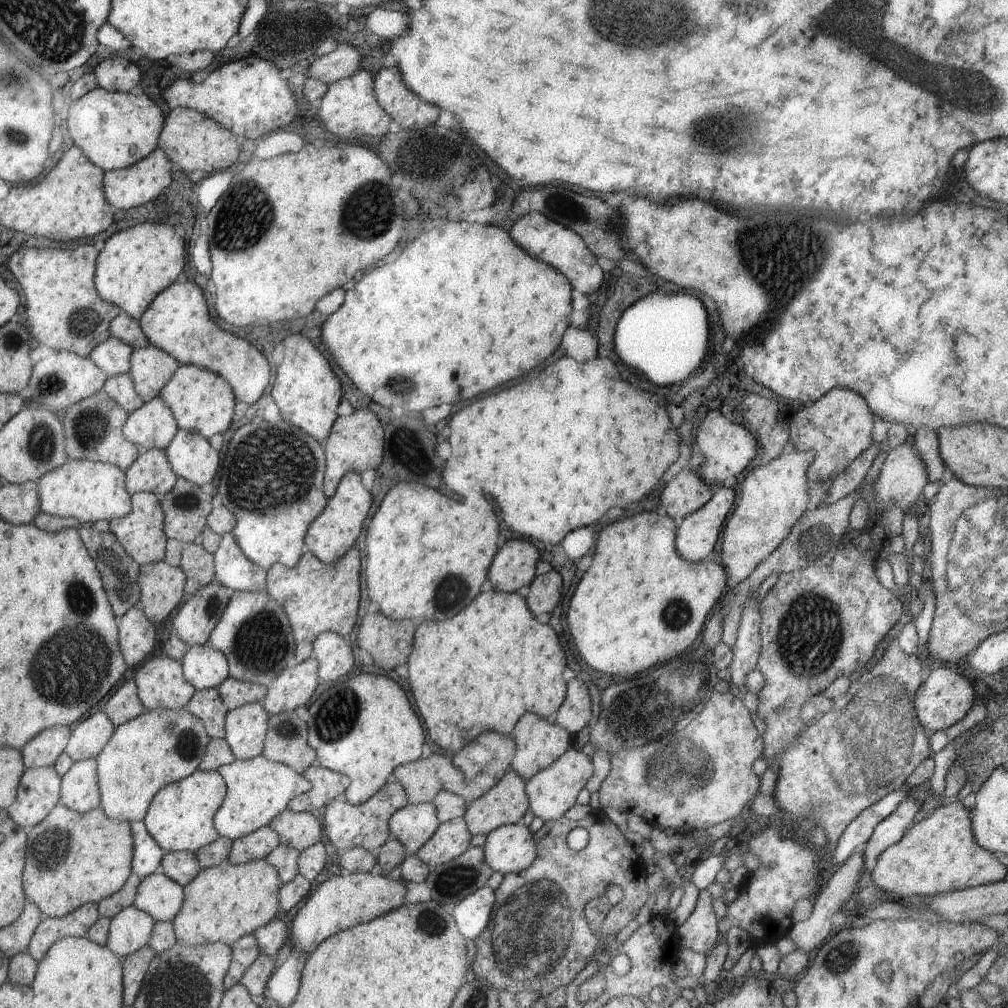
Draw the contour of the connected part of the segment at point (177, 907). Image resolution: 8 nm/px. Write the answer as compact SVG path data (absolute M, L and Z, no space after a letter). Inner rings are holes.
M156 871L140 879L132 905L149 914L155 922L171 921L181 910L183 901L182 886Z

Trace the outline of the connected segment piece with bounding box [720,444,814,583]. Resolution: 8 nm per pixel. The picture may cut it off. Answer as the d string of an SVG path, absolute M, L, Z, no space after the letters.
M787 444L787 454L761 463L745 475L743 482L740 483L739 502L737 502L731 516L726 518L722 528L720 564L726 569L731 583L745 580L756 566L783 542L792 524L803 514L806 508L809 508L806 472L813 459L813 451L795 451L792 444Z

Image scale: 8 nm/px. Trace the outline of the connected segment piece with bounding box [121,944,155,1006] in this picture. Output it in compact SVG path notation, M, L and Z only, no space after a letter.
M147 944L139 950L121 958L122 961L122 1003L132 1005L135 1000L137 991L141 988L141 981L145 976L149 962L155 952Z

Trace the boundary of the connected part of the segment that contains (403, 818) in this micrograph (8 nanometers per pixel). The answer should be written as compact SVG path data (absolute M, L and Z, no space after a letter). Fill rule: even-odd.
M408 802L402 809L397 809L391 814L388 829L391 837L403 845L406 856L410 857L431 838L438 823L432 802L416 805Z

